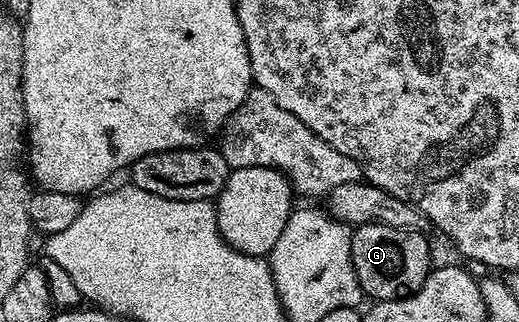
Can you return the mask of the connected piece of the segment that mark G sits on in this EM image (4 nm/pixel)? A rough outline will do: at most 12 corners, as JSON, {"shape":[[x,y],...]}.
{"shape":[[352,229],[361,294],[395,301],[433,264],[423,232]]}

